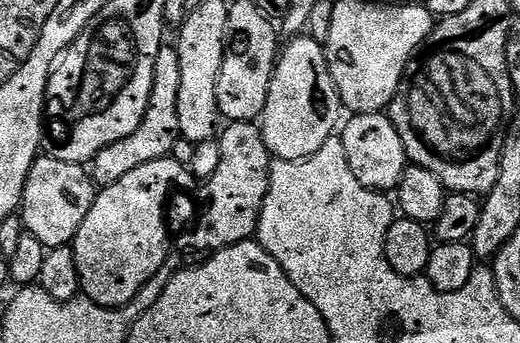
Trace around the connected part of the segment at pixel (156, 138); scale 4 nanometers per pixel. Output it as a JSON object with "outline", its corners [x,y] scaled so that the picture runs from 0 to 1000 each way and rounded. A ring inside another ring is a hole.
{"outline":[[[317,125],[308,134],[304,172],[296,172],[296,254],[288,265],[288,300],[265,382],[258,382],[258,394],[242,394],[242,405],[227,405],[227,417],[198,434],[173,475],[177,522],[187,542],[227,534],[235,510],[273,487],[273,475],[296,475],[296,464],[329,458],[335,417],[342,417],[346,402],[342,265],[348,254],[350,192],[342,184],[342,149],[329,128]]]}

